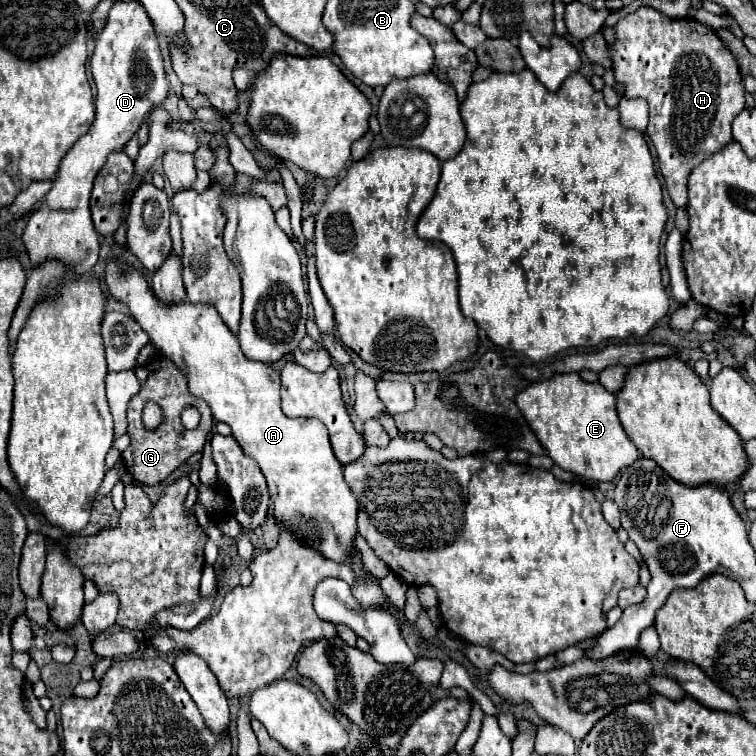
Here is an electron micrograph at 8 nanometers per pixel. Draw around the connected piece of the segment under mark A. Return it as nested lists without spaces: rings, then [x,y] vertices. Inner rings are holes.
[[[108,262],[106,286],[114,298],[122,300],[130,308],[130,314],[148,332],[152,344],[156,344],[164,356],[168,356],[176,366],[180,366],[180,370],[184,370],[192,394],[196,394],[196,398],[204,398],[210,404],[214,418],[218,422],[226,422],[232,428],[232,434],[244,450],[244,454],[252,456],[260,464],[260,470],[266,476],[270,488],[276,524],[294,532],[300,542],[304,542],[308,548],[318,550],[324,558],[334,560],[338,564],[346,564],[356,550],[354,540],[358,534],[358,500],[344,480],[344,466],[336,460],[332,452],[326,426],[316,418],[286,418],[286,414],[280,408],[280,374],[264,362],[246,358],[240,350],[240,344],[236,342],[236,336],[228,330],[228,326],[224,326],[222,318],[216,314],[212,306],[192,302],[176,306],[160,304],[160,300],[154,298],[146,278],[138,270],[128,270],[122,262]]]

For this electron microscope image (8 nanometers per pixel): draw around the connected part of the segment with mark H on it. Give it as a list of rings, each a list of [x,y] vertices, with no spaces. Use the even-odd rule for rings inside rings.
[[[642,6],[636,12],[622,18],[616,26],[616,42],[610,48],[614,76],[624,86],[626,98],[644,98],[650,106],[650,120],[646,134],[650,136],[656,152],[660,172],[664,176],[670,198],[676,206],[688,204],[688,176],[706,158],[722,150],[732,142],[730,124],[744,110],[744,84],[742,74],[732,52],[718,38],[716,30],[700,24],[692,18],[670,18],[650,6]]]

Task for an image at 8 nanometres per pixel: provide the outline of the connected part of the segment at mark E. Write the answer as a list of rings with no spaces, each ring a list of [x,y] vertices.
[[[576,372],[532,382],[516,398],[548,456],[562,470],[594,482],[610,482],[622,468],[632,466],[640,458],[638,448],[618,420],[616,396],[604,390],[604,386],[584,382]]]

